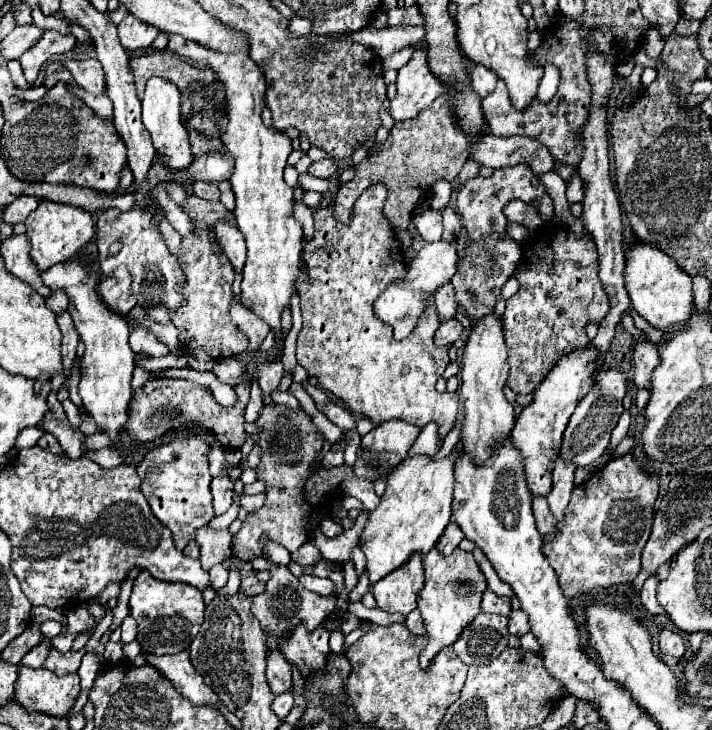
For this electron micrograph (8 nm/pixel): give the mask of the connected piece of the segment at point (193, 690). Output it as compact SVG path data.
M187 650L179 652L175 656L153 656L153 654L149 654L147 662L151 666L155 666L165 678L169 678L173 682L173 686L185 698L189 698L193 704L219 708L219 704L221 704L219 696L195 672Z

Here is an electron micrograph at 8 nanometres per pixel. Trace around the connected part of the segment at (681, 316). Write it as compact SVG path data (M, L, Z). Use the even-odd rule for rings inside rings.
M637 244L631 248L625 266L625 288L629 292L633 310L661 332L683 328L695 312L691 276L681 272L681 268L677 268L677 264L655 246Z

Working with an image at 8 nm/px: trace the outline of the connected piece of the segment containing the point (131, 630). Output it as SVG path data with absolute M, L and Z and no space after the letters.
M127 616L127 618L123 620L123 624L121 624L121 642L123 642L123 644L133 642L135 636L137 636L137 624L135 624L135 620L133 620L131 616Z

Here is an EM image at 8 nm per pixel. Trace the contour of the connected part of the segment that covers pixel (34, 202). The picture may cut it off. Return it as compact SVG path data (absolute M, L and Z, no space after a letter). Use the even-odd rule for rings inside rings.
M19 196L17 200L13 200L13 204L9 204L3 212L3 220L9 224L17 224L23 222L35 208L39 206L39 200L33 196Z

